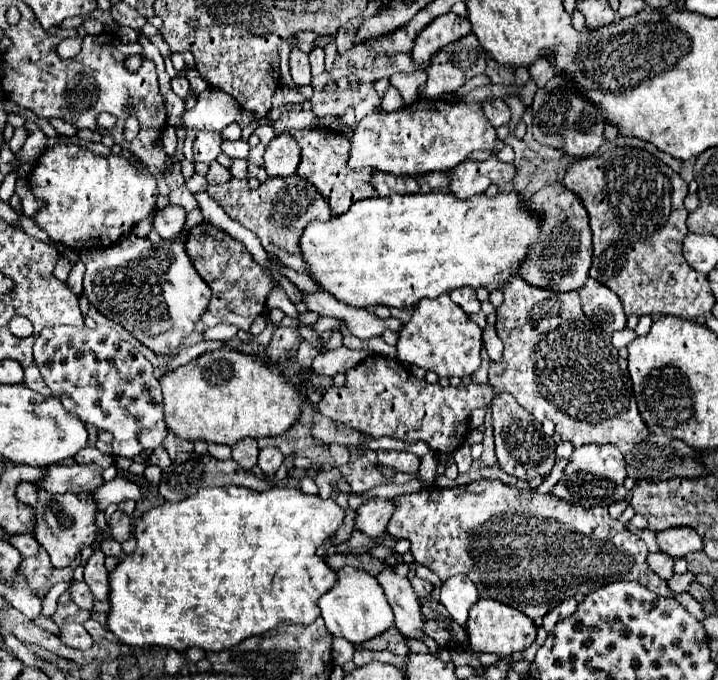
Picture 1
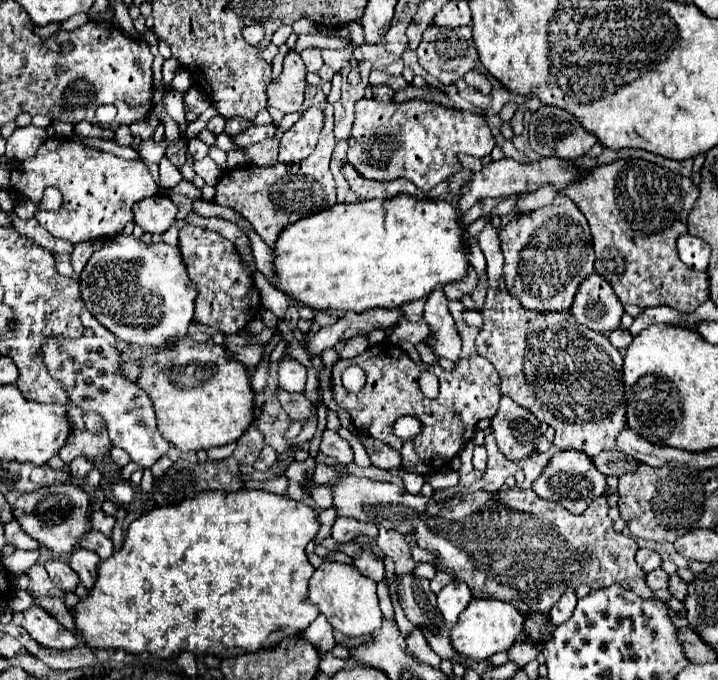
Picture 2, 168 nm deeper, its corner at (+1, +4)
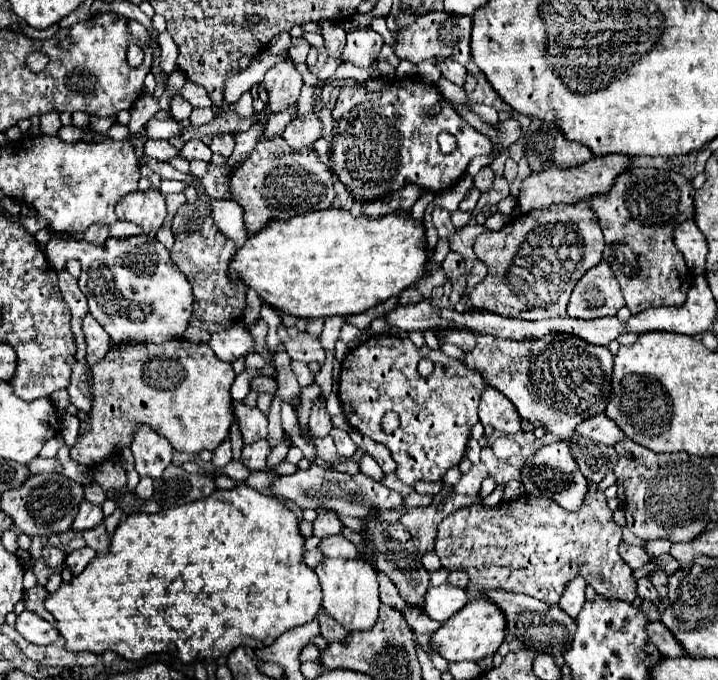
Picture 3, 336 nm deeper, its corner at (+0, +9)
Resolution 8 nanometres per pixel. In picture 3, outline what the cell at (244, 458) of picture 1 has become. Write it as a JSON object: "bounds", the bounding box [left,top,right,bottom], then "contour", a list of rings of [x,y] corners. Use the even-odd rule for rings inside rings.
{"bounds":[233,401,267,443],"contour":[[[239,401],[233,403],[233,413],[239,421],[243,443],[255,443],[267,437],[267,417],[257,407],[247,407]]]}

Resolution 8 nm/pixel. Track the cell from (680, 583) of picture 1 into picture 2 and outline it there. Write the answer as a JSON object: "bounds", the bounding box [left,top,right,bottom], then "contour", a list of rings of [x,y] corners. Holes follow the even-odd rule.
{"bounds":[646,568,668,590],"contour":[[[656,568],[652,570],[648,576],[646,576],[646,582],[652,590],[660,590],[660,588],[666,588],[668,586],[668,574],[662,570],[662,568]]]}

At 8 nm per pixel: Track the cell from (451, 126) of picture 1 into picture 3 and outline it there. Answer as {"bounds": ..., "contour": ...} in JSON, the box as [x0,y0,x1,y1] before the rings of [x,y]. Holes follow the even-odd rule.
{"bounds":[329,75,491,201],"contour":[[[419,75],[393,81],[383,91],[369,91],[363,85],[341,87],[331,111],[333,141],[329,171],[337,175],[355,201],[377,201],[411,183],[439,195],[457,185],[473,157],[491,153],[491,141],[475,131],[451,105],[443,105],[435,117],[425,115],[441,99],[437,85],[423,81]],[[441,131],[457,139],[457,147],[449,155],[439,149],[437,135]]]}

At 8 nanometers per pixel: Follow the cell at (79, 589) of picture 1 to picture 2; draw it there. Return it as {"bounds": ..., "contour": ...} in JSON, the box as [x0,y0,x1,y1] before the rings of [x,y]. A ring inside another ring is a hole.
{"bounds":[46,560,80,592],"contour":[[[50,560],[50,562],[46,564],[46,570],[48,570],[48,574],[50,574],[50,580],[52,580],[58,588],[62,588],[64,592],[74,592],[76,586],[80,584],[78,574],[76,574],[76,572],[68,566],[68,562],[64,562],[64,560]]]}

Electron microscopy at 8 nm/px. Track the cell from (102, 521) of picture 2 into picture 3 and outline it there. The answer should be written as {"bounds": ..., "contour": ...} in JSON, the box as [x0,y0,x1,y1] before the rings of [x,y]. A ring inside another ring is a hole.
{"bounds":[73,501,103,531],"contour":[[[81,501],[81,509],[73,521],[73,531],[85,531],[93,529],[103,521],[103,511],[99,505],[91,505],[87,501]]]}

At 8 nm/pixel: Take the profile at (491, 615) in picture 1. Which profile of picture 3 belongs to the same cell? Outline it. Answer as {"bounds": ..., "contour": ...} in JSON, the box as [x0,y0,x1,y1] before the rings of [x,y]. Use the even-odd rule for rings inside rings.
{"bounds":[429,599,505,663],"contour":[[[473,599],[461,611],[457,611],[449,621],[445,621],[429,639],[433,653],[441,655],[449,663],[457,661],[479,661],[493,655],[505,637],[505,617],[495,603],[489,599]]]}

